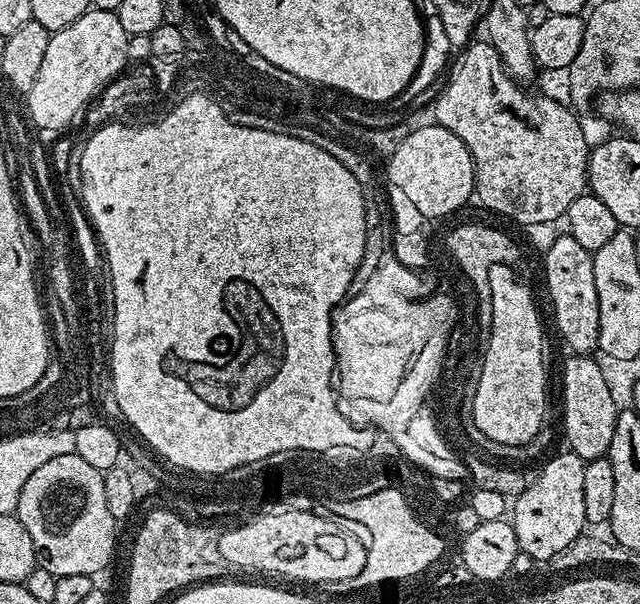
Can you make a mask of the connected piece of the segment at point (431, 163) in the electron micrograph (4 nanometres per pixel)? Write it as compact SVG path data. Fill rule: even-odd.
M437 124L412 128L397 151L386 158L387 177L412 205L414 212L434 214L444 219L455 213L475 192L475 164L461 139Z

